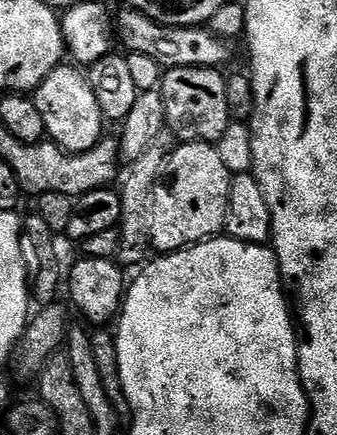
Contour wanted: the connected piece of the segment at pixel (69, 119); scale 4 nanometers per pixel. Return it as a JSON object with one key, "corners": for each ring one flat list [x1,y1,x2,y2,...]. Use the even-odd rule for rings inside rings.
{"corners":[[60,66,56,70,52,70,52,74,48,74,48,78,44,78,44,82,33,93,33,98,40,106,40,114,44,114,47,137,53,143,61,146,66,152,87,152,96,147,104,138,104,132,102,132,104,117,100,110,96,90,90,85,89,75,81,67,66,67]]}

